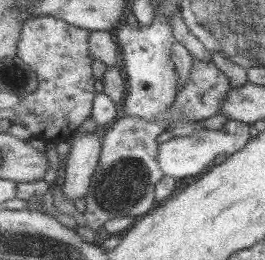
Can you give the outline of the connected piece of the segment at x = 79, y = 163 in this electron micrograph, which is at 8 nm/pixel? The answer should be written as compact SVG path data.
M103 130L86 132L72 139L72 146L67 154L64 167L64 181L59 190L68 201L85 197L90 183L90 176L96 169L100 155Z

